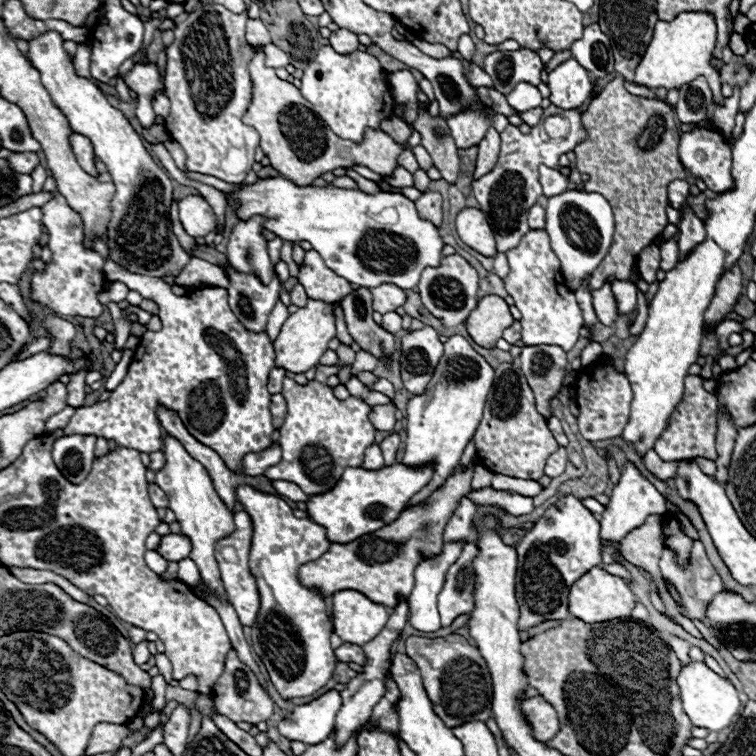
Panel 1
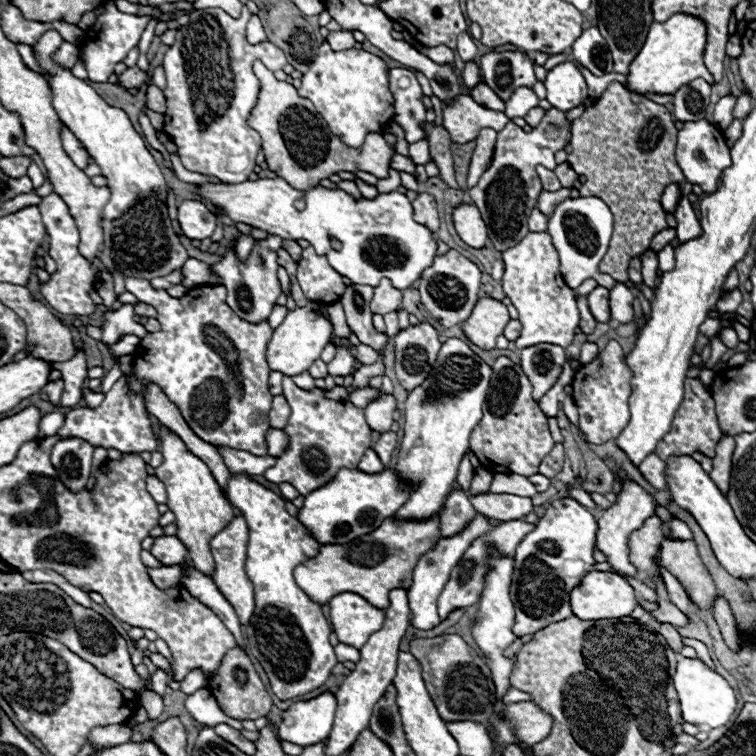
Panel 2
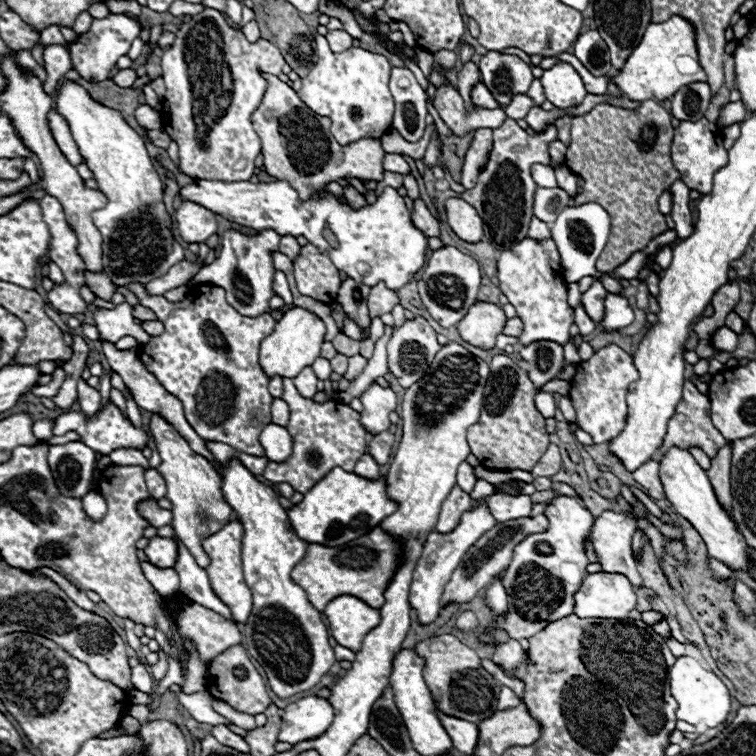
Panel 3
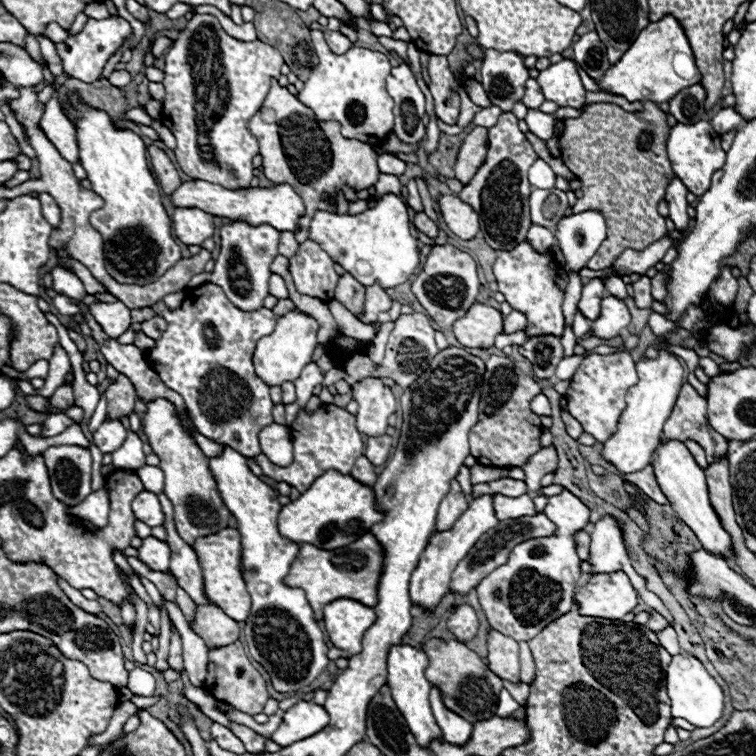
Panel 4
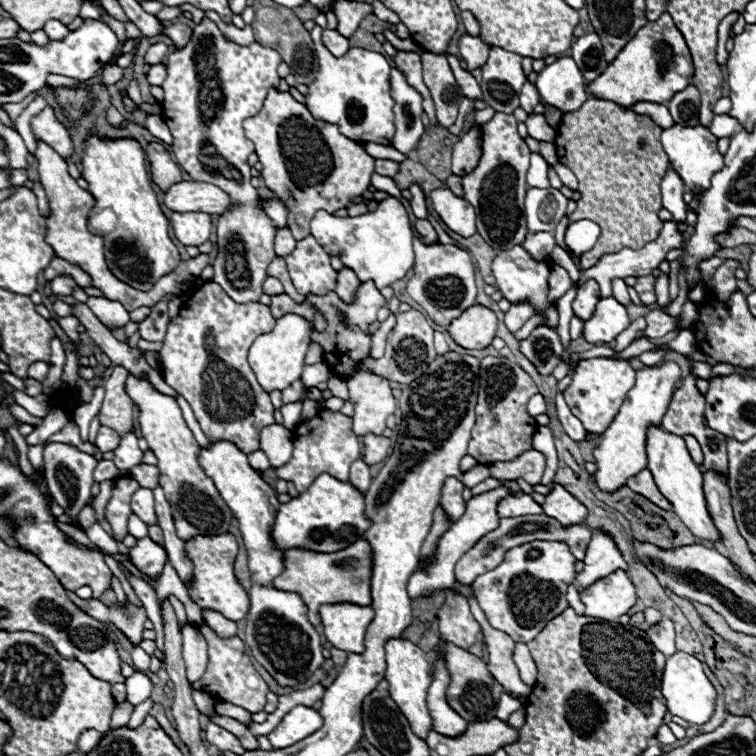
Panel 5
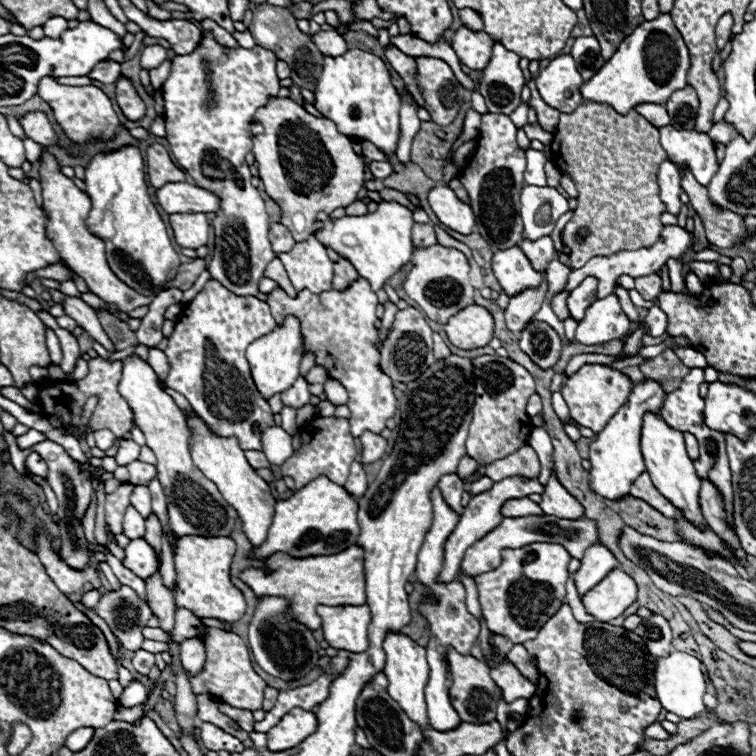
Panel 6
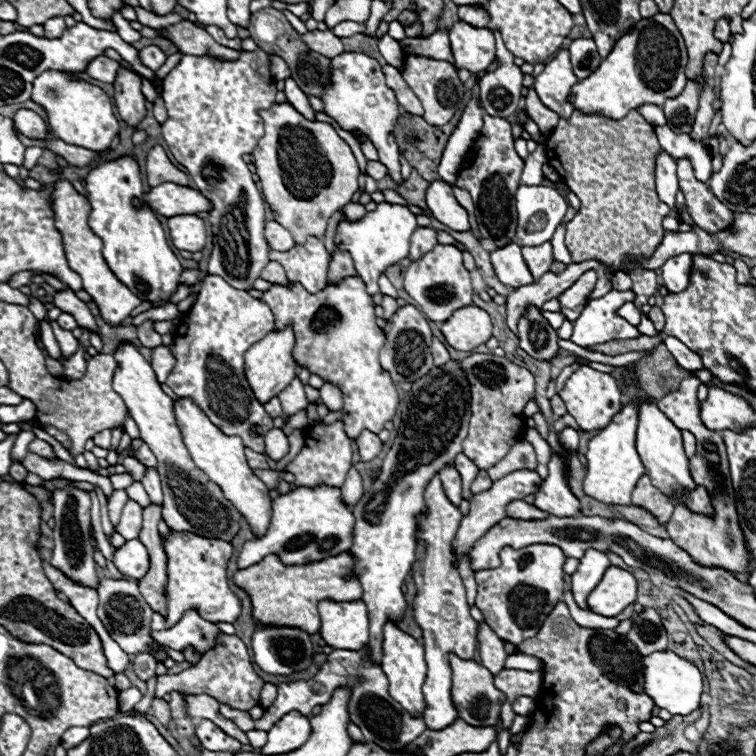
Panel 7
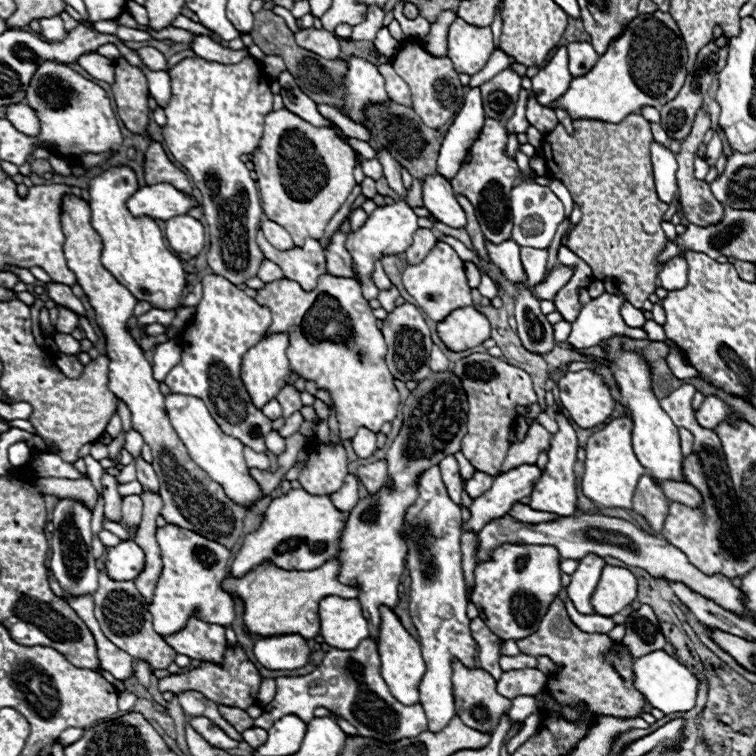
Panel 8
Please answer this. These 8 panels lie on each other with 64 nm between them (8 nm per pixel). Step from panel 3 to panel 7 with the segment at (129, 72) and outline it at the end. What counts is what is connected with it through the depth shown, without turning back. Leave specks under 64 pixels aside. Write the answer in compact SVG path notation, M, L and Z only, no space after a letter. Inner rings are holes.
M100 56L100 58L96 58L96 62L90 62L90 64L88 64L86 74L88 74L90 78L100 80L100 82L112 84L114 78L116 78L116 74L118 74L118 68L120 68L118 62L110 60L110 58L106 58L106 56Z

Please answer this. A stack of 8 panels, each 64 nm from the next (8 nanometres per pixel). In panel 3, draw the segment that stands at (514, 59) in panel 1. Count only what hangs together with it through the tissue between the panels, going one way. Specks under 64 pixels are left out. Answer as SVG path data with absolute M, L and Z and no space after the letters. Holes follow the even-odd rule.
M486 52L480 62L480 80L490 88L500 106L508 106L512 94L522 94L530 88L532 66L522 58L500 52Z

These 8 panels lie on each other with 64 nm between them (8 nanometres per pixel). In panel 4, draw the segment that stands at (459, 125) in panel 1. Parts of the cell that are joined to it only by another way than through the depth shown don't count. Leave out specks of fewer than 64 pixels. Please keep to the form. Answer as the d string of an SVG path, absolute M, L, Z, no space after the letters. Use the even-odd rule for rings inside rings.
M430 54L430 92L434 96L436 116L446 124L456 124L460 114L460 96L458 84L450 72L446 56L432 56ZM490 106L490 108L486 108L486 110L476 112L476 116L474 116L474 120L472 120L472 122L474 122L474 126L484 126L484 128L490 128L490 126L494 126L494 124L498 122L500 114L502 114L502 110L500 110L500 108Z

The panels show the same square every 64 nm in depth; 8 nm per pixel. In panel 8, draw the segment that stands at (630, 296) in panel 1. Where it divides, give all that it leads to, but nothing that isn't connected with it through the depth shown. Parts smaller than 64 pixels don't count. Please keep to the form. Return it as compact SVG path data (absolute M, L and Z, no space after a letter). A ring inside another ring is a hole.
M604 292L600 298L594 298L588 304L584 304L578 318L572 322L572 332L566 342L578 350L586 350L616 334L630 336L636 340L648 338L642 328L626 326L626 322L620 316L622 302L626 302L624 296Z

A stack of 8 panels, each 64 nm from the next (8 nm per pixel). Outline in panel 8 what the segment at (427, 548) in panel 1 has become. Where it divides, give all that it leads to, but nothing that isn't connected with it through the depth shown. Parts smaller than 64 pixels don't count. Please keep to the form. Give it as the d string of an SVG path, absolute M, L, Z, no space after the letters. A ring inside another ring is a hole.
M336 558L324 562L314 570L284 570L274 566L272 562L264 562L244 574L242 578L228 576L224 580L224 590L232 596L238 594L244 600L244 624L254 636L268 634L300 634L304 638L318 636L318 602L324 596L340 596L340 598L356 598L358 588L342 584L338 580L340 562Z

